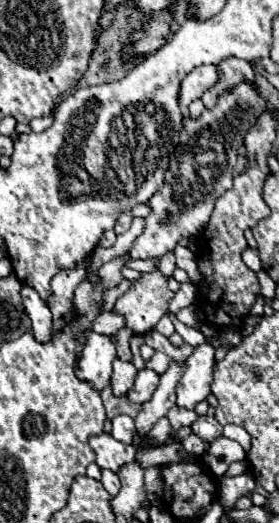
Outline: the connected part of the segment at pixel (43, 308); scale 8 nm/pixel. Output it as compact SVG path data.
M23 285L21 299L23 299L23 305L25 305L27 315L33 321L33 335L35 335L35 339L47 341L49 335L51 335L51 311L49 311L47 303L29 285Z

